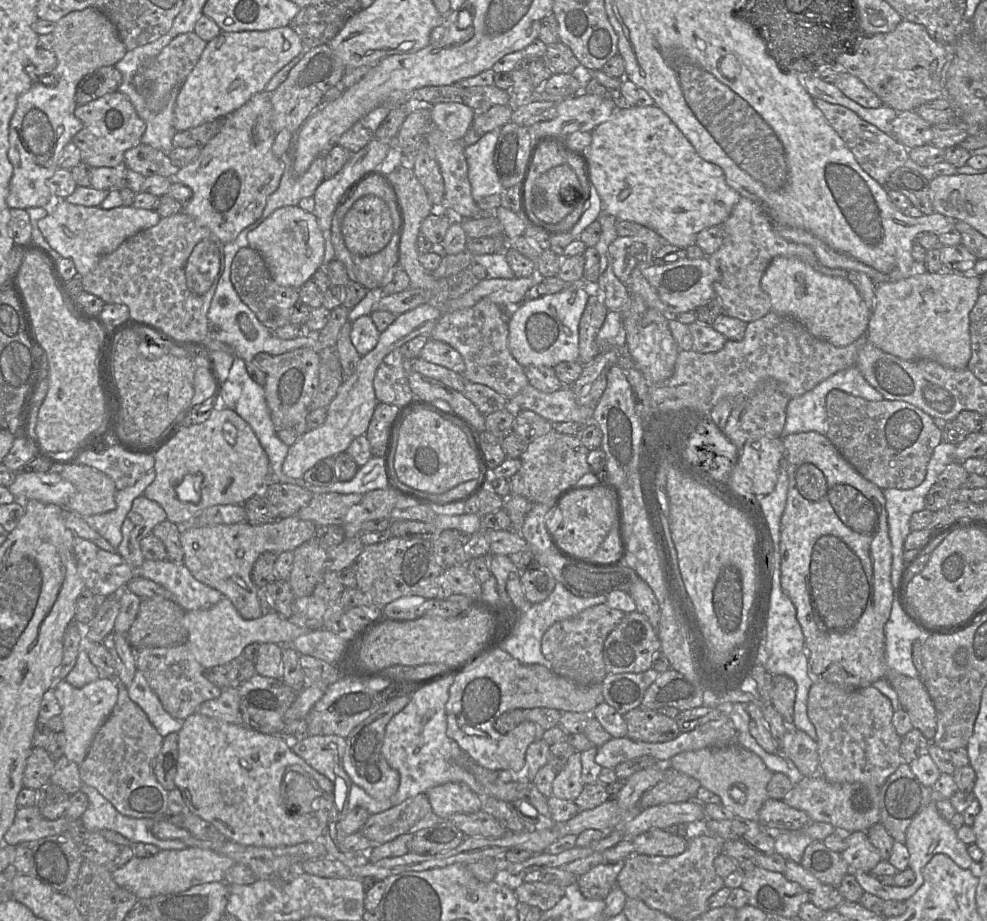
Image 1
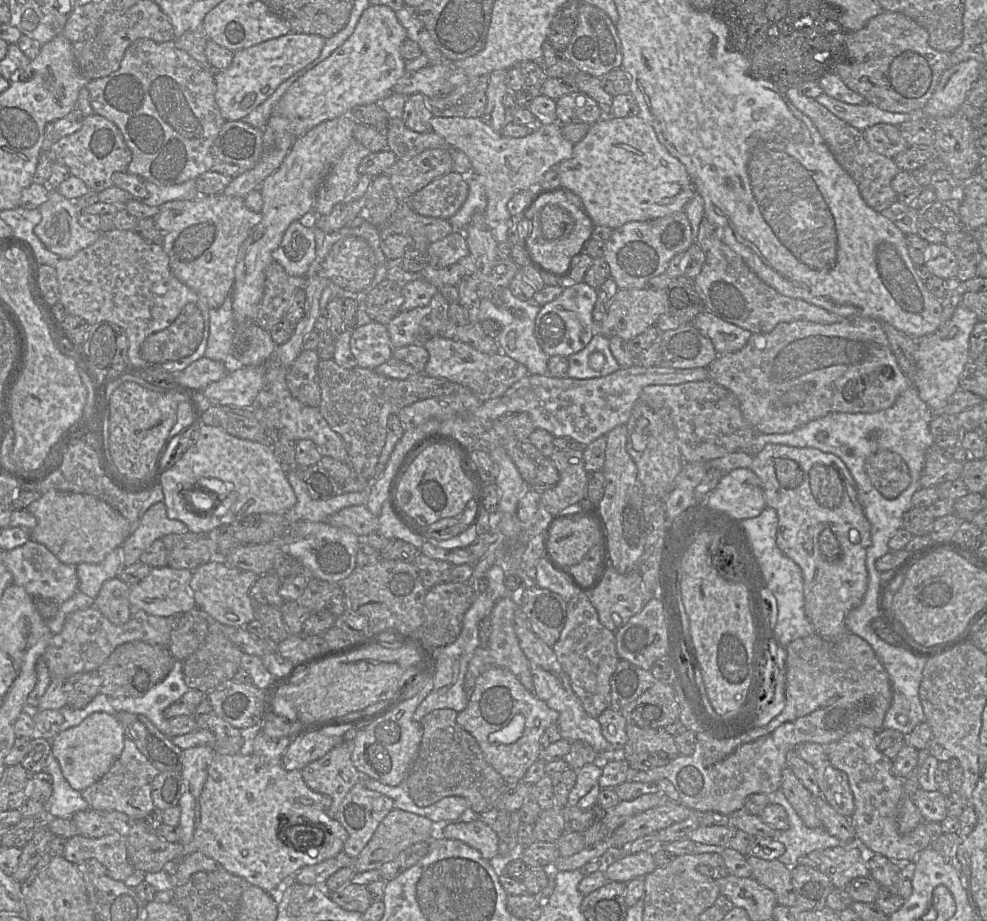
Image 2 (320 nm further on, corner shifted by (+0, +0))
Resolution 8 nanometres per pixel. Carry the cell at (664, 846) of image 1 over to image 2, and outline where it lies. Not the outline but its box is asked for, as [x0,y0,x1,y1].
[605,851,656,884]

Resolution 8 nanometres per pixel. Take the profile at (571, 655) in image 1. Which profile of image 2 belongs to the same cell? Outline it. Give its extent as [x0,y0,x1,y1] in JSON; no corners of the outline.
[552,592,619,718]

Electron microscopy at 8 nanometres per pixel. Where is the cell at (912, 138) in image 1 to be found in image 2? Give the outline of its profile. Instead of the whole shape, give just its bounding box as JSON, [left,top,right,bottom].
[864,123,908,158]

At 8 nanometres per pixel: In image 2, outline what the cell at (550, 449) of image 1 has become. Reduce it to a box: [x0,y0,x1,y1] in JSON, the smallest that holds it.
[541,450,587,515]

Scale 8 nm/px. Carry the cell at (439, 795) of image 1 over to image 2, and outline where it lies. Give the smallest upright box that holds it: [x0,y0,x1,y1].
[431,816,499,861]

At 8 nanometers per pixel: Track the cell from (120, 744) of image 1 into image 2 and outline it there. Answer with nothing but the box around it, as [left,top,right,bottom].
[81,737,160,821]

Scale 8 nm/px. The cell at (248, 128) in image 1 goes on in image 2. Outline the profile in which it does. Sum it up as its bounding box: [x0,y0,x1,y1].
[154,194,261,309]

